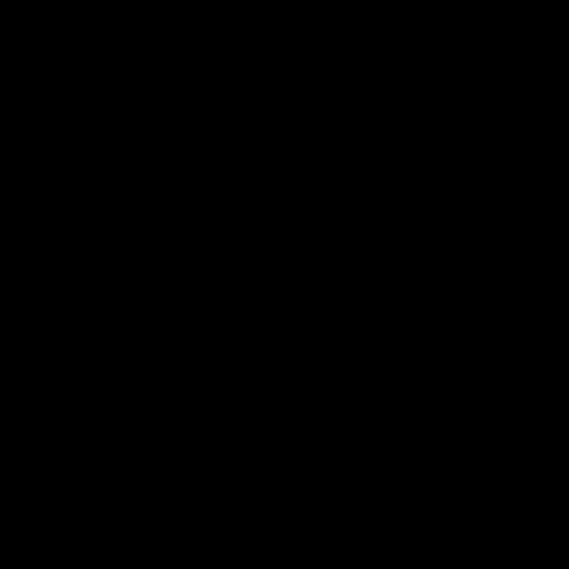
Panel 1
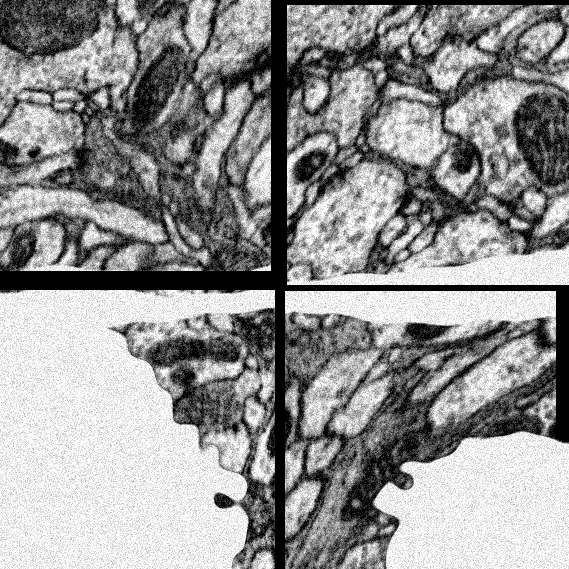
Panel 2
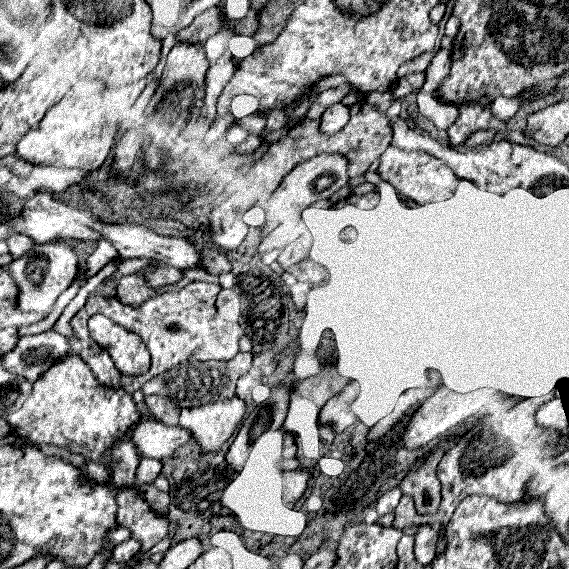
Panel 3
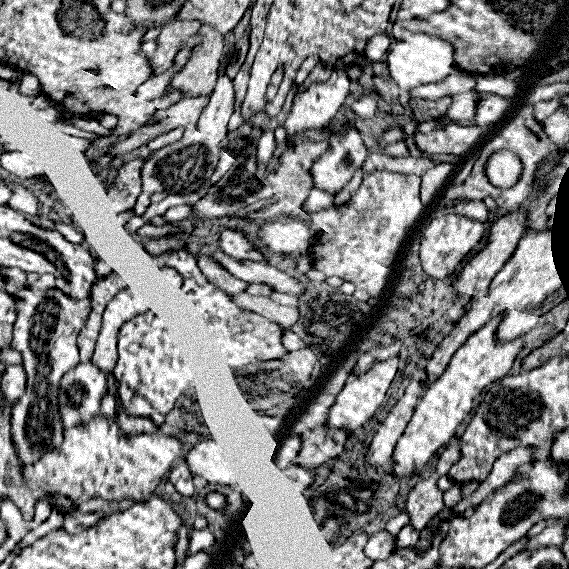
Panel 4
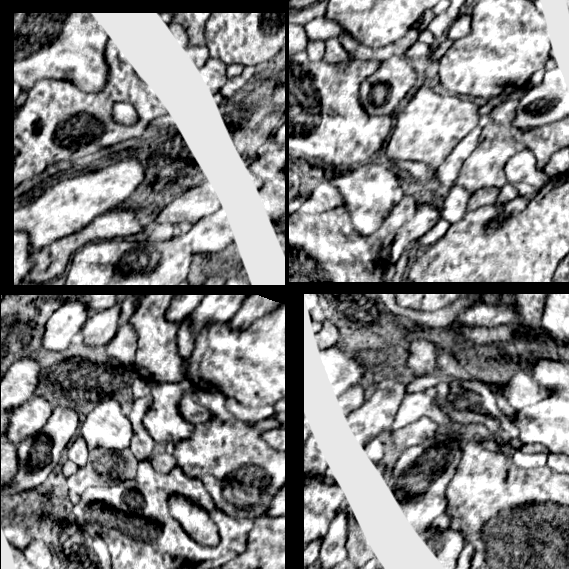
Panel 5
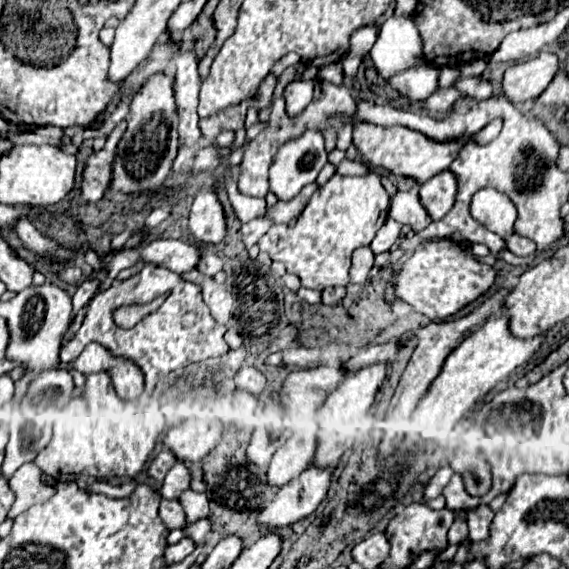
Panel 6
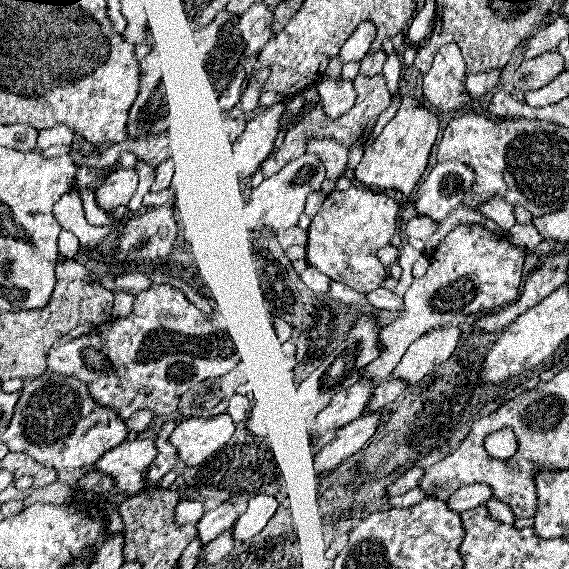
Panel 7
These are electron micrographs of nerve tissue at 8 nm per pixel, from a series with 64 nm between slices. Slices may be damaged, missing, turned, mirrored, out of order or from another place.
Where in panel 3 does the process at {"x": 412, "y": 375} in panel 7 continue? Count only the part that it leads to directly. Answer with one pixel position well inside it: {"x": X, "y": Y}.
{"x": 342, "y": 411}

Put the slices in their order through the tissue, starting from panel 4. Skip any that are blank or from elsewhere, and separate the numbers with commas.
4, 6, 3, 2, 5, 7

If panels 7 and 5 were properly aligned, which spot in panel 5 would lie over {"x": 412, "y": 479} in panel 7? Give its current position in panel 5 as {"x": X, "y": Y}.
{"x": 236, "y": 87}

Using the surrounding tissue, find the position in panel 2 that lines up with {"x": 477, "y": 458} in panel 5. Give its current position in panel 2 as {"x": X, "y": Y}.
{"x": 117, "y": 92}

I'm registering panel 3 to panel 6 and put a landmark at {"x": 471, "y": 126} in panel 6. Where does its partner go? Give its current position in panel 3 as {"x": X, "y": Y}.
{"x": 498, "y": 161}

